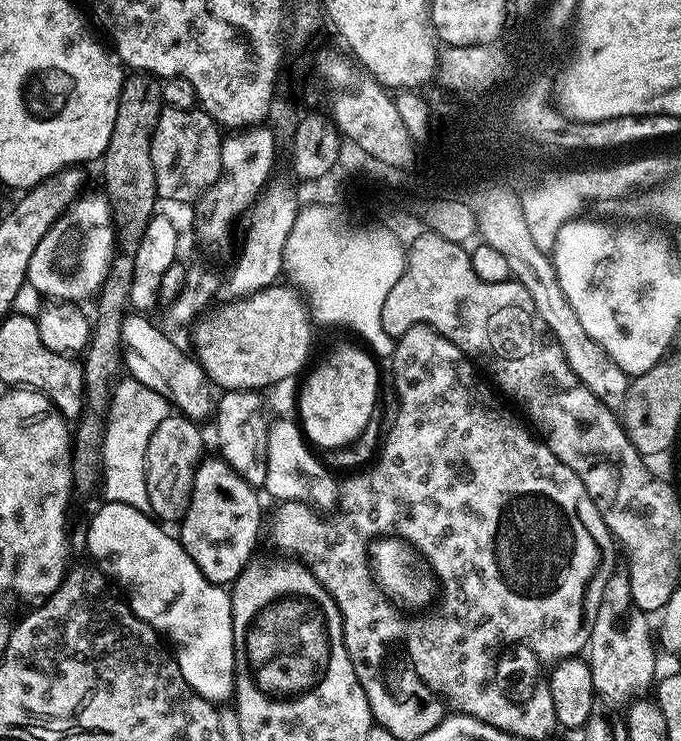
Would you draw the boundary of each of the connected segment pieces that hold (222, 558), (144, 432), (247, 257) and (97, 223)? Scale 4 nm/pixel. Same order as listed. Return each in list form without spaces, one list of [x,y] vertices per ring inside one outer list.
[[[223,458],[208,459],[201,459],[196,468],[190,506],[178,524],[178,539],[210,582],[228,586],[249,567],[251,560],[248,559],[256,548],[256,539],[262,536],[260,500],[256,497],[257,489],[243,480]]]
[[[121,378],[116,381],[112,391],[112,405],[108,408],[108,425],[104,428],[104,445],[102,446],[103,499],[109,504],[122,502],[134,506],[138,510],[150,513],[150,494],[146,494],[146,446],[150,442],[150,434],[158,430],[158,422],[162,422],[170,414],[170,401],[162,394],[150,390],[142,382],[131,378]]]
[[[272,192],[268,197],[265,195],[262,199],[259,199],[255,206],[251,209],[252,212],[252,225],[248,228],[248,233],[244,236],[244,245],[240,248],[240,257],[236,260],[236,265],[232,268],[232,273],[228,276],[228,281],[221,283],[218,288],[219,299],[224,299],[224,302],[237,302],[244,299],[245,296],[252,296],[256,292],[260,292],[264,288],[271,288],[273,284],[277,283],[281,279],[282,273],[284,272],[284,251],[286,250],[286,238],[290,238],[290,230],[294,230],[294,222],[296,221],[296,214],[298,211],[298,203],[288,192]]]
[[[81,195],[72,201],[38,242],[28,263],[27,283],[56,302],[91,301],[106,282],[118,251],[116,225],[107,195]]]

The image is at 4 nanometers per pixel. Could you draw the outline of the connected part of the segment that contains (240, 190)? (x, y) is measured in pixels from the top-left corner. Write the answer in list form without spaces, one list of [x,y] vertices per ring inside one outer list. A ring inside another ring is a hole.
[[[264,126],[257,132],[260,132],[257,136],[228,134],[223,137],[220,178],[200,197],[200,209],[196,212],[196,228],[200,231],[201,242],[208,248],[214,247],[227,234],[228,220],[234,219],[244,207],[247,209],[261,195],[260,187],[267,182],[276,164],[276,140],[271,130]]]

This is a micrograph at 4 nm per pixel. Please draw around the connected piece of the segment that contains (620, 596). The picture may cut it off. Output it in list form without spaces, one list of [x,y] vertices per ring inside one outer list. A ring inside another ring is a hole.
[[[627,575],[610,577],[604,593],[600,596],[596,617],[593,620],[591,617],[590,620],[586,649],[586,659],[590,666],[590,674],[594,678],[596,694],[603,703],[605,700],[606,703],[624,710],[633,701],[649,695],[658,671],[656,672],[657,649],[654,647],[653,631],[648,630],[648,620],[649,613],[634,606],[634,598],[630,598],[630,582]]]

